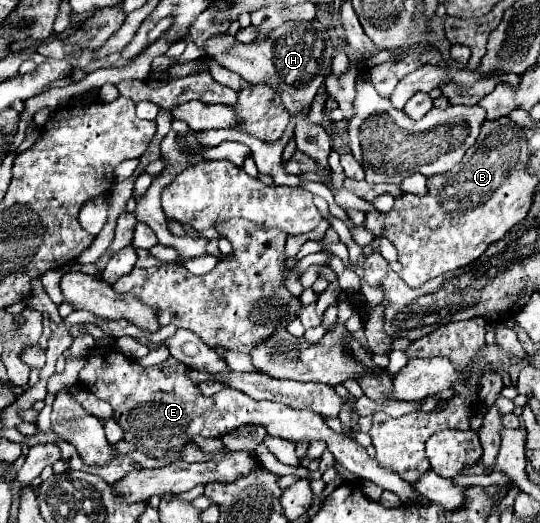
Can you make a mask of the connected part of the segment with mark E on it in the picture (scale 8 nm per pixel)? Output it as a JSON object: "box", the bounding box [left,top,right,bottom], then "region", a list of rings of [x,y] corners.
{"box":[79,347,429,505],"region":[[[95,347],[91,349],[85,367],[79,373],[81,385],[91,391],[97,399],[107,401],[113,407],[113,419],[123,429],[123,441],[143,447],[145,453],[153,453],[157,449],[173,449],[181,447],[191,437],[201,435],[207,439],[221,437],[239,429],[241,425],[261,425],[267,429],[269,435],[277,435],[291,443],[301,441],[325,441],[327,449],[335,455],[337,463],[351,471],[355,477],[369,479],[383,489],[389,489],[401,497],[403,503],[415,505],[429,505],[425,497],[413,491],[413,487],[403,481],[395,471],[379,467],[375,459],[371,459],[363,447],[359,447],[351,435],[337,435],[325,425],[325,419],[319,413],[311,413],[307,409],[291,409],[287,405],[271,403],[271,401],[257,401],[239,393],[237,389],[223,389],[211,397],[203,395],[197,381],[189,379],[189,369],[175,357],[169,357],[165,363],[157,367],[143,367],[137,361],[127,359],[123,353],[115,351],[113,347]]]}

